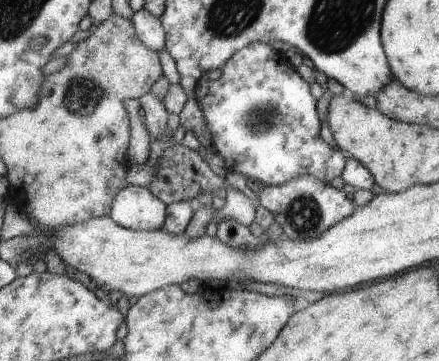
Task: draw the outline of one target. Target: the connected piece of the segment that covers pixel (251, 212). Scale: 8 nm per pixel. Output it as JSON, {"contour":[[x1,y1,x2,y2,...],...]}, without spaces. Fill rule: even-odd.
{"contour":[[226,184,223,187,222,190,226,193,225,203,221,209,217,210,217,214,213,216,214,222,218,223,223,218,237,220,239,224,245,224,245,226,251,226,253,222,256,222,257,204,247,194,243,194,238,189,233,190,231,185,229,185,229,188,227,188]]}

